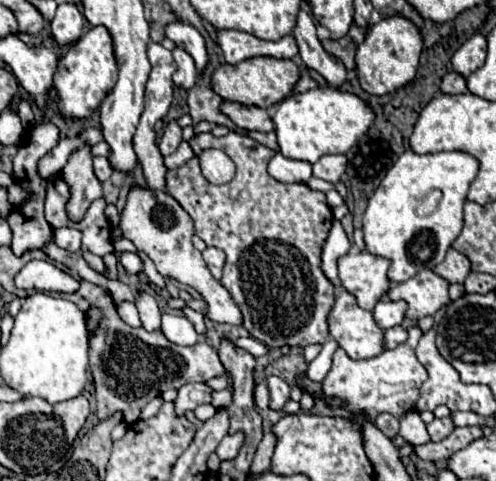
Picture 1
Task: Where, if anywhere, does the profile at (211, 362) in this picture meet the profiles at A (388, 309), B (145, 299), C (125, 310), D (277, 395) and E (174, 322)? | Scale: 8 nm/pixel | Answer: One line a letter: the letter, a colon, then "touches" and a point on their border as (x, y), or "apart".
A: apart
B: touches (149, 331)
C: touches (124, 320)
D: apart
E: touches (177, 343)

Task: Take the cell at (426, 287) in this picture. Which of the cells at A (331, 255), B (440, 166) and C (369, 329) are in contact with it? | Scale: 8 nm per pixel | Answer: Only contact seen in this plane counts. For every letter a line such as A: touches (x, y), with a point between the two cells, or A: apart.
A: apart
B: touches (412, 276)
C: apart

